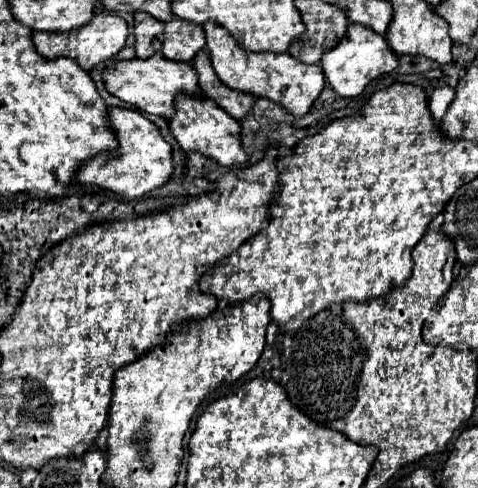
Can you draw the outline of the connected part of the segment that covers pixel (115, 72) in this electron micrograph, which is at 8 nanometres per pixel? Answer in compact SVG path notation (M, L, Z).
M152 55L148 59L130 59L130 61L114 61L106 67L102 73L106 89L122 99L124 103L152 115L160 115L164 119L170 119L174 115L174 99L178 93L196 97L200 93L198 87L198 75L190 63L170 61L162 55Z

